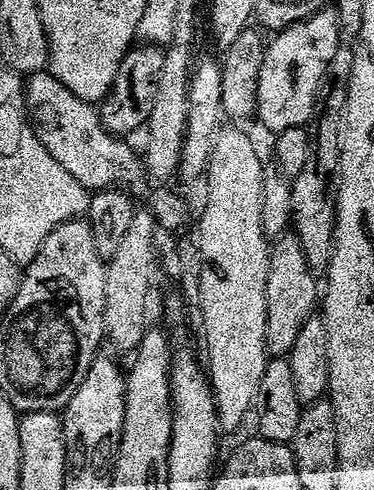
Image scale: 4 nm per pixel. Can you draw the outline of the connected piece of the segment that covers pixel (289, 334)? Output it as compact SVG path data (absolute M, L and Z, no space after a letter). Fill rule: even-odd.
M284 234L274 241L271 248L271 265L269 266L269 278L267 279L267 325L265 326L265 338L267 339L267 351L272 357L290 357L293 346L297 346L297 338L305 326L305 322L312 319L315 303L320 303L321 288L317 285L317 278L311 272L309 262L305 258L305 250L301 246L301 238L294 234Z

